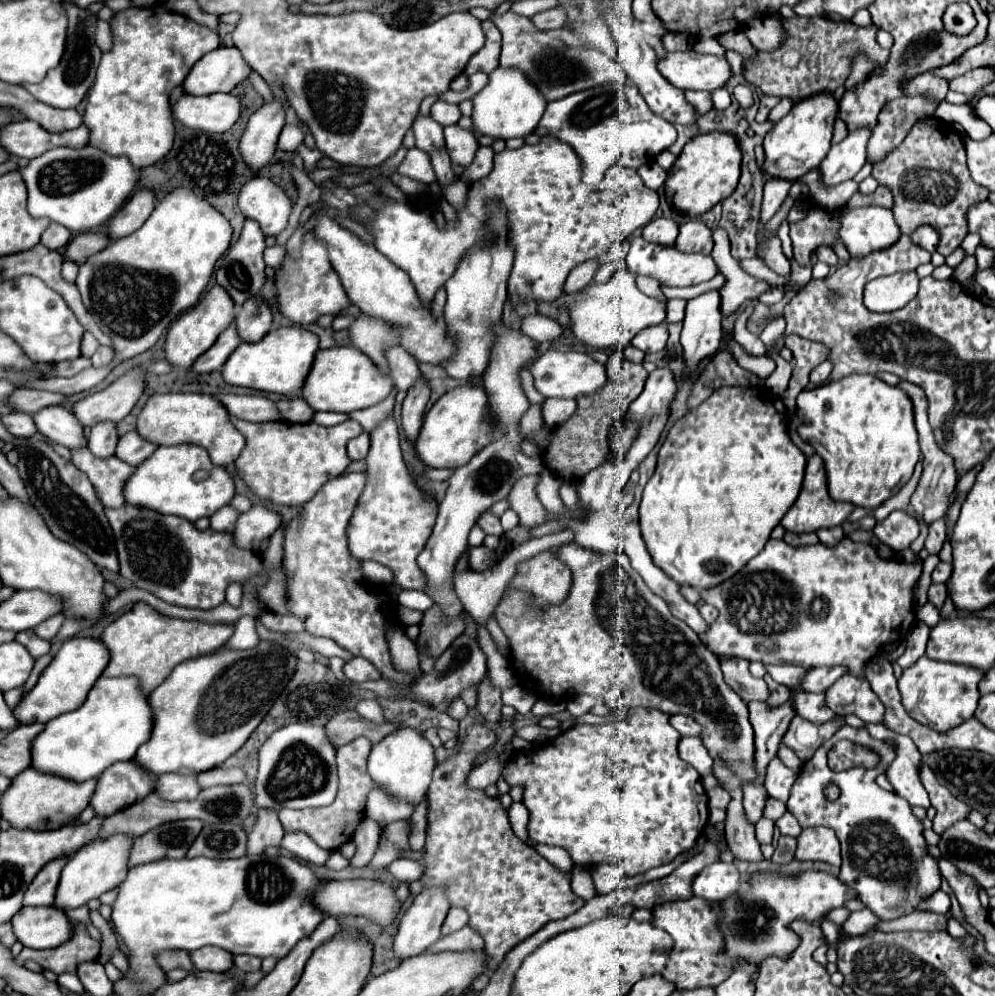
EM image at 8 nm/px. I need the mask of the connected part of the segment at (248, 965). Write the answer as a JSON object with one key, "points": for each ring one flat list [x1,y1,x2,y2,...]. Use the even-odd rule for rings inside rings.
{"points":[[237,955,235,957,235,967,241,969,243,973,259,971,261,969,261,959,259,957,249,957,249,955]]}

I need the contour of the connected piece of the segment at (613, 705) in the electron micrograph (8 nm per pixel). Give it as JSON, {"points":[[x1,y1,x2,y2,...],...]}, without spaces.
{"points":[[569,543,561,547,559,557,567,563,567,567,573,573,573,587,561,605,549,607,547,611,533,611,525,605,527,601,525,595,517,591,501,599,495,609,495,619,511,641,515,669,519,673,517,675,519,685,523,685,533,693,545,693,553,697,561,697,561,693,595,695,611,711,631,707,655,707,669,715,675,713,691,715,697,723,705,727,701,739,709,755,729,761,731,769,739,773,743,781,751,781,755,777,753,767,755,747,753,747,753,727,749,723,749,709,747,703,741,701,725,685,715,653,711,653,701,643,701,639,693,629,689,629,683,621,671,615,665,601,657,597,645,585,645,581,641,581,641,577,633,571,625,551,601,555,581,549,575,543]]}

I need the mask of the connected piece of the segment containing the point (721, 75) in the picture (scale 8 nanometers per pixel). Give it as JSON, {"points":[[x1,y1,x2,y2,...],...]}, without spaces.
{"points":[[685,51,685,53,667,53,663,61,659,61,659,71,663,77,679,87,679,89,701,89,713,91,725,87,725,83,733,77,731,65,725,57,703,55]]}

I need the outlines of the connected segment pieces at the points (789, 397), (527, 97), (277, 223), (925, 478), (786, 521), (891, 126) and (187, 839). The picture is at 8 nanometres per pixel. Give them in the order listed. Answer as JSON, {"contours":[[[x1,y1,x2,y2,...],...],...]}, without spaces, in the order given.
{"contours":[[[789,335,785,345,791,349,795,365,793,365,792,376,788,388,782,395,782,400,786,410,792,413,796,408,797,396,809,383,811,371,829,357,829,347,821,343,813,343,809,339,801,339,799,335]],[[497,67,489,73,489,83,473,97,473,133,475,137,493,137,493,139,513,139,527,137,539,125,545,113,545,97,537,91,535,85,529,83,527,77,517,69,501,69]],[[267,177,249,179,239,193,237,205,245,219,259,223,265,235,279,235,291,215,289,197]],[[901,381,901,383,897,383,897,387,903,389,913,403,915,425,917,425,917,433,919,433,919,445,921,445,921,453,923,453,923,459,925,459,923,461,923,475,921,475,921,481,917,485,917,491,915,491,913,499,919,499,919,503,923,501,925,507,935,503,935,519,941,519,947,511,947,501,949,501,949,495,951,495,951,491,955,487,955,481,957,481,957,471,953,469,953,457,949,457,945,451,941,451,937,447,937,443,933,441,933,429,927,421,927,399,925,399,923,389,909,383,909,381]],[[811,455,807,459,801,493,799,493,797,501,793,503,793,507,781,519,781,525,785,527,785,531,809,533,809,531,817,531,817,529,823,529,823,527,841,525,849,517,851,511,853,511,851,503,837,503,829,497,829,493,827,493,827,475,825,475,825,469,823,469,823,461,821,461,819,455]],[[897,97,887,101,879,113,879,127,873,129,867,145,867,161,875,165,883,161,909,133,913,123,921,117,933,115,937,101,923,97]],[[197,819,173,821,153,829,135,839,129,865,135,867,159,859,183,859,189,845,193,845,201,829,203,829,203,821]]]}

